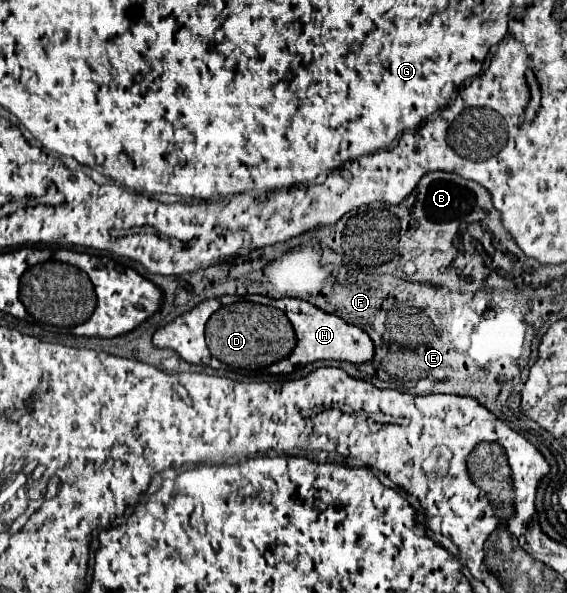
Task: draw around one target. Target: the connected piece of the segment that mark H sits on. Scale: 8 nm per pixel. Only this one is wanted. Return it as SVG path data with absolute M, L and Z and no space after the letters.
M298 299L298 317L294 317L294 325L298 325L298 329L294 329L294 333L298 333L298 357L322 357L350 363L366 363L374 357L374 345L364 329L350 325L308 301Z

